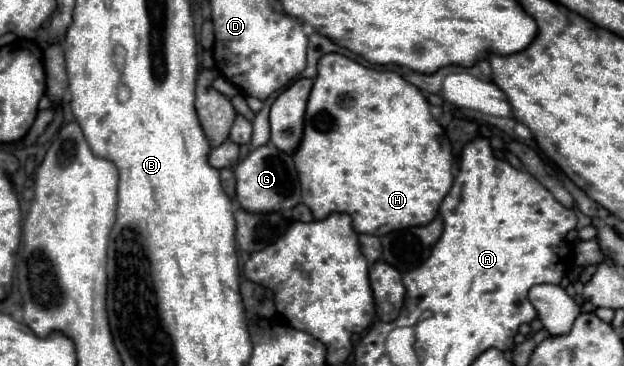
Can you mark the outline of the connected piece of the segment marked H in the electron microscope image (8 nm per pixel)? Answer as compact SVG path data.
M325 54L319 60L319 74L315 78L309 104L307 104L307 114L305 114L305 134L301 140L301 146L293 154L295 166L299 168L299 180L301 180L301 190L303 190L303 202L311 208L313 216L317 220L325 220L333 212L345 212L353 218L353 228L359 234L373 234L373 236L385 236L389 232L401 230L401 228L411 228L411 226L425 226L429 224L439 210L441 200L449 192L453 184L453 154L451 154L451 142L445 136L445 130L437 124L437 120L431 116L429 102L421 94L421 90L407 80L403 80L397 72L390 70L377 70L361 66L361 64L343 54Z

